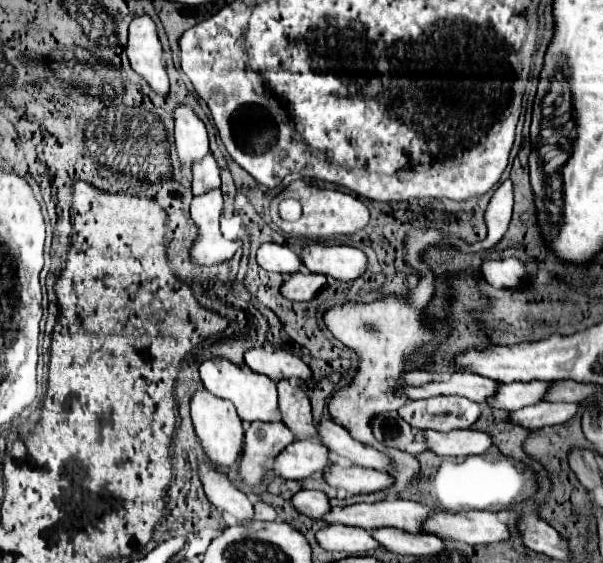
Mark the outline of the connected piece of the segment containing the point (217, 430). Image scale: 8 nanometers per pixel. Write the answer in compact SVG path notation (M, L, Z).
M201 389L191 399L191 419L193 419L197 439L203 447L203 451L207 453L209 461L223 469L235 465L235 461L239 459L241 449L243 449L243 427L241 427L241 419L235 413L235 407L229 401L217 399L211 393L207 393L205 389Z

